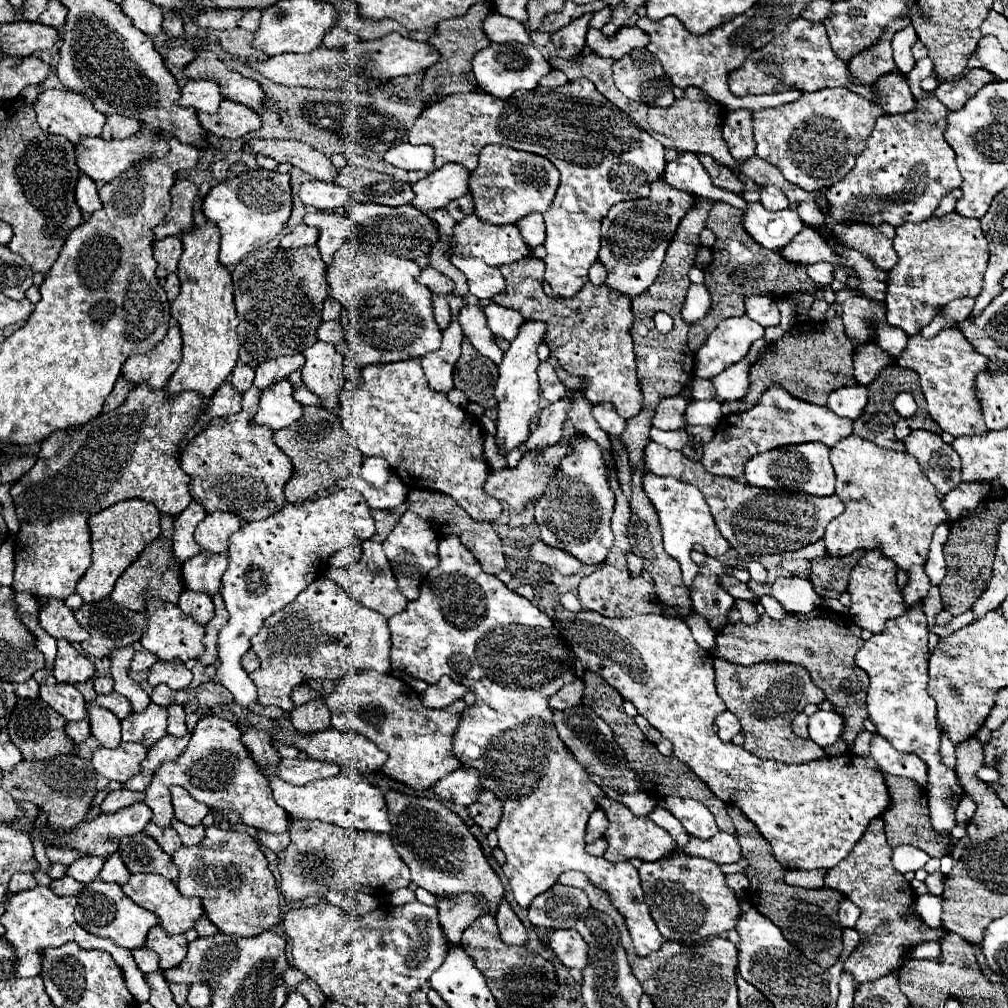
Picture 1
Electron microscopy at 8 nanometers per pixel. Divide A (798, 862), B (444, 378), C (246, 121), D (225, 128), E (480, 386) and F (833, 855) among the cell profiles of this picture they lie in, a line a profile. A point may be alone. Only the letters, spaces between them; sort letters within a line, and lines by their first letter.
A F
B
C D
E

